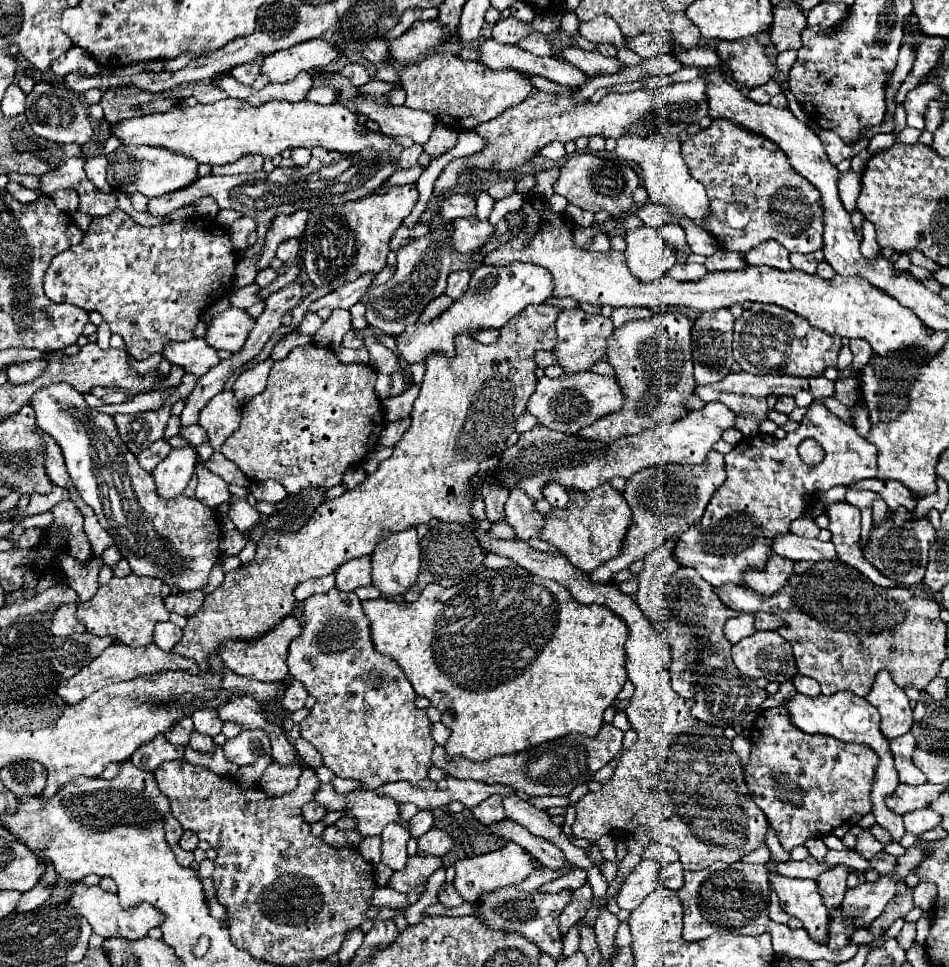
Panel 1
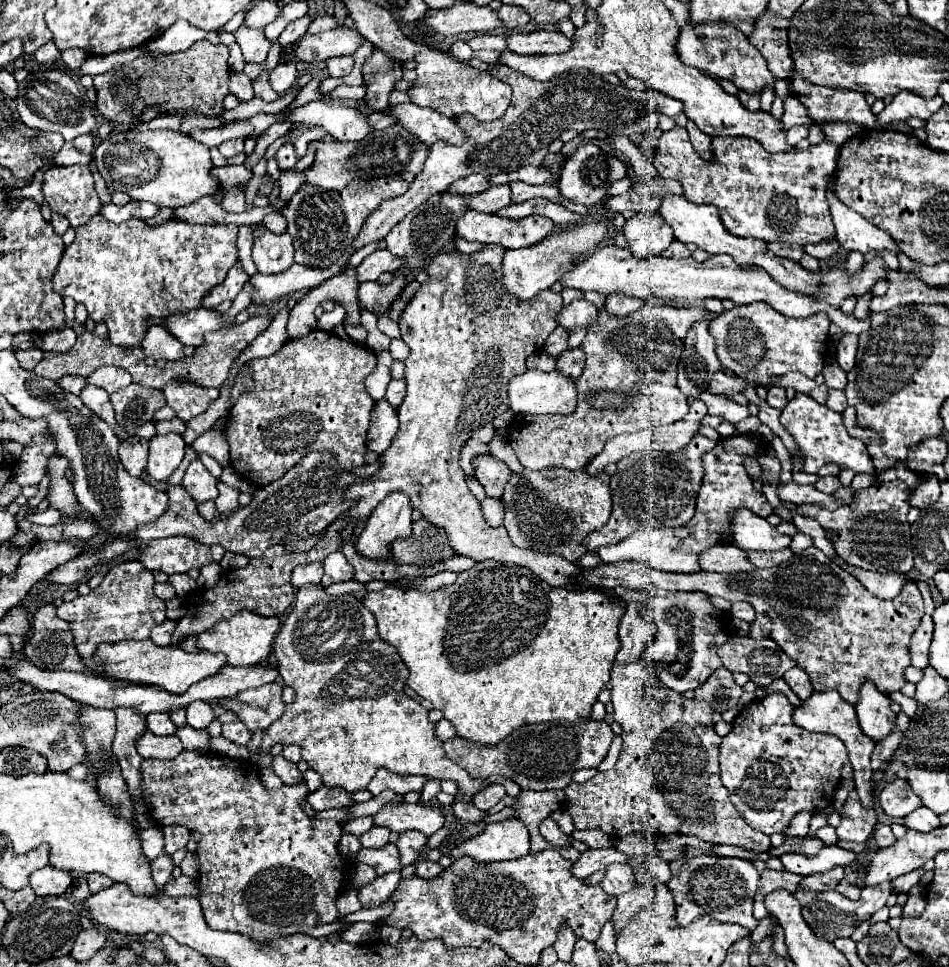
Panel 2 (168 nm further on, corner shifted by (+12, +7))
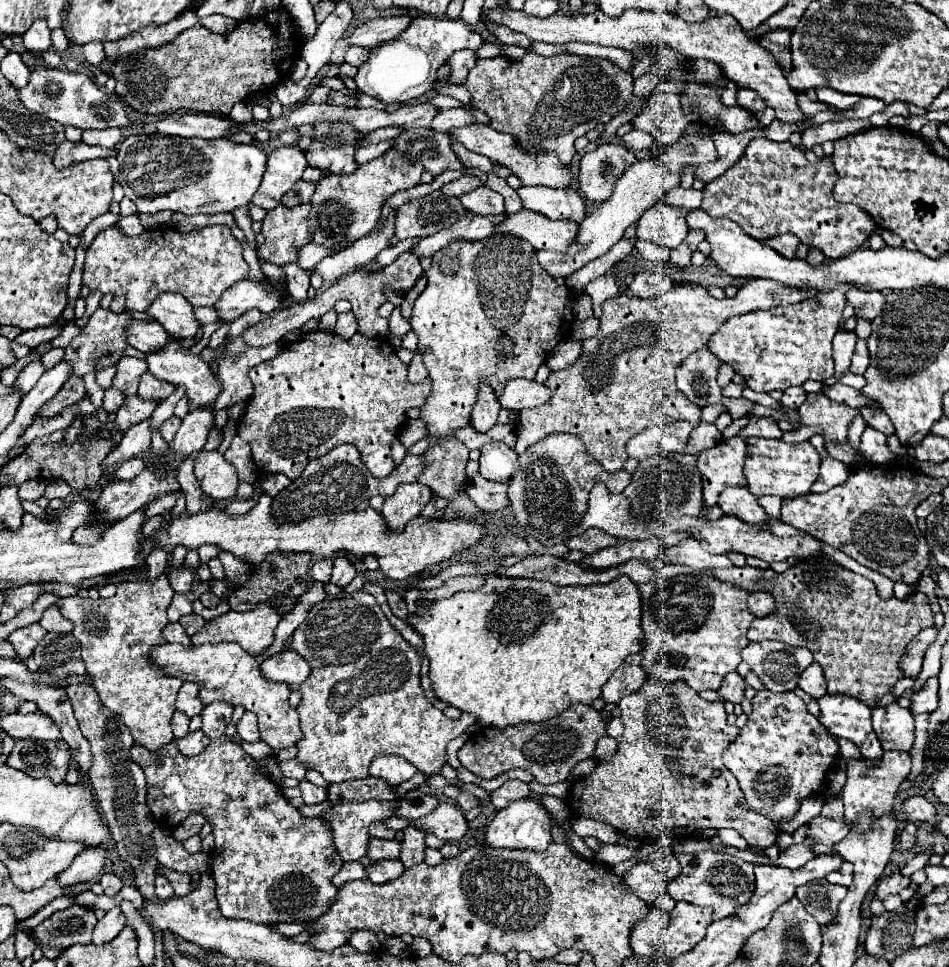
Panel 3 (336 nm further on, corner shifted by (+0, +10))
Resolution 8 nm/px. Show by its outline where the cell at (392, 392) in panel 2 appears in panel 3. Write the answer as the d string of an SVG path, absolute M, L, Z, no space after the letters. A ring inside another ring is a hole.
M417 351L415 357L413 357L411 363L409 363L409 381L411 381L411 383L419 383L419 381L423 381L425 377L427 377L427 371L425 371L421 353Z

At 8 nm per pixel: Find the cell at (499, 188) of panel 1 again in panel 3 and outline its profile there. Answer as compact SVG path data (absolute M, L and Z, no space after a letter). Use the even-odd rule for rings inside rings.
M463 175L463 177L459 177L459 179L455 179L455 181L447 183L447 185L443 185L441 191L443 191L445 195L459 197L459 195L463 195L463 193L469 193L469 191L477 189L477 187L481 187L481 181L479 181L475 175Z

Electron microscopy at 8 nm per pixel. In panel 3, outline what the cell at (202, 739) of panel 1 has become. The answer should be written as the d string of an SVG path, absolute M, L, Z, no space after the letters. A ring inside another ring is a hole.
M183 683L181 691L177 695L175 707L177 707L177 711L185 713L187 717L201 715L201 711L203 711L205 705L199 699L199 687L197 687L197 683Z

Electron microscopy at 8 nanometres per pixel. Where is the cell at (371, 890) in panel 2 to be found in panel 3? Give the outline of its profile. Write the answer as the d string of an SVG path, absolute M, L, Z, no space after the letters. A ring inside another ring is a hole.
M381 859L381 861L375 861L369 867L365 867L367 879L371 879L373 883L387 883L391 879L397 879L403 871L405 871L405 867L399 859Z

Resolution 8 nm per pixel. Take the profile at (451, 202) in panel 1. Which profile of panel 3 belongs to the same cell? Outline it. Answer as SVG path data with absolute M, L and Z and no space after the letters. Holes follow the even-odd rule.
M519 187L517 193L525 209L543 213L549 219L569 219L573 223L585 219L585 199L573 189Z

